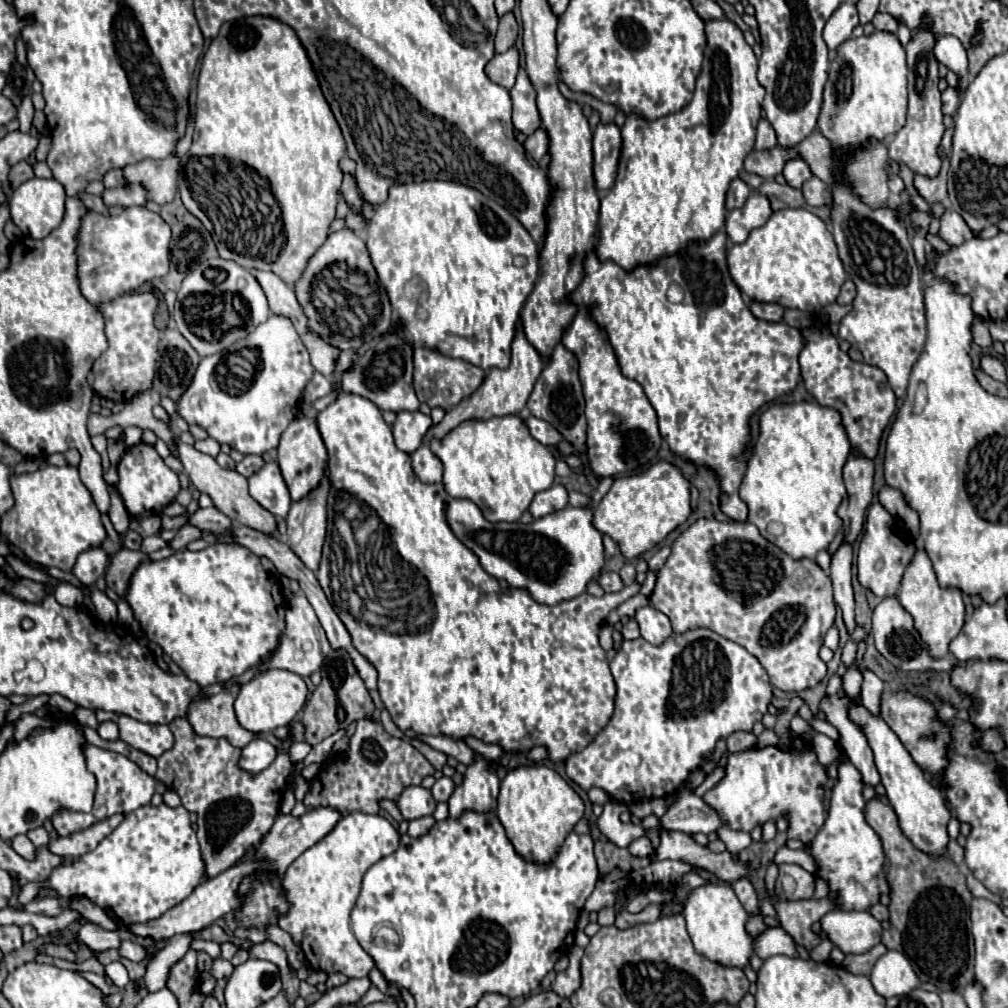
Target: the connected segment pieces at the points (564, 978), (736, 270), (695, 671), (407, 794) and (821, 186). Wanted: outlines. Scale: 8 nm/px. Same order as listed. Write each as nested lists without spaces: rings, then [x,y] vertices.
[[[572,946],[570,948],[570,966],[560,972],[556,976],[556,980],[552,982],[552,990],[562,996],[562,998],[570,998],[578,988],[580,988],[580,958],[582,958],[582,948],[580,946]]]
[[[786,208],[778,210],[770,216],[770,220],[752,230],[748,240],[742,244],[732,244],[726,254],[728,272],[734,284],[740,288],[744,296],[752,302],[776,302],[784,308],[798,308],[798,310],[820,310],[826,304],[836,302],[836,296],[846,280],[846,272],[838,258],[838,250],[834,238],[826,224],[804,208]]]
[[[694,628],[684,634],[674,632],[660,646],[644,638],[624,640],[622,650],[610,662],[610,670],[616,682],[614,714],[584,750],[566,758],[566,774],[580,788],[590,790],[598,786],[612,794],[614,800],[626,804],[680,792],[688,776],[714,752],[718,740],[726,740],[738,730],[752,732],[772,702],[772,684],[762,664],[746,648],[708,628]]]
[[[410,786],[410,788],[404,788],[402,794],[396,798],[396,806],[404,816],[404,820],[414,820],[414,818],[434,814],[436,800],[430,790],[422,786]]]
[[[814,176],[810,180],[806,180],[806,184],[802,186],[802,192],[804,192],[804,198],[810,206],[824,206],[826,202],[830,202],[828,186]]]

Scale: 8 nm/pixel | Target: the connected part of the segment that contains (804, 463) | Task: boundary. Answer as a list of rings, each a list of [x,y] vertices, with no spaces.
[[[818,402],[772,404],[766,408],[740,486],[740,498],[750,510],[748,522],[794,558],[814,558],[826,550],[842,528],[836,510],[846,496],[842,468],[848,454],[850,442],[838,410],[822,408]]]

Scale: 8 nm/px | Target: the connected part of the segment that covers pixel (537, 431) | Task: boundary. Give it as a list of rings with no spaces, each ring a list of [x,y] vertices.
[[[530,416],[526,418],[526,424],[530,428],[530,434],[544,446],[550,446],[554,448],[558,442],[562,442],[562,434],[552,426],[552,424],[546,424],[546,420],[540,420],[536,416]]]

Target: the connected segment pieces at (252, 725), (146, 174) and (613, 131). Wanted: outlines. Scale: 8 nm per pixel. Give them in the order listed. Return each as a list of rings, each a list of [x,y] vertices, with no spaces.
[[[278,668],[264,670],[258,676],[254,676],[250,682],[242,684],[240,694],[234,702],[236,718],[246,730],[272,732],[294,720],[294,716],[302,710],[306,702],[306,694],[308,694],[308,688],[298,674],[290,670],[278,670]]]
[[[170,154],[164,160],[142,160],[138,164],[128,164],[124,168],[124,176],[128,182],[142,184],[148,190],[150,200],[168,204],[176,196],[178,162],[176,154]]]
[[[598,124],[594,130],[594,180],[598,190],[608,190],[614,186],[618,162],[622,152],[620,128],[610,124]]]

